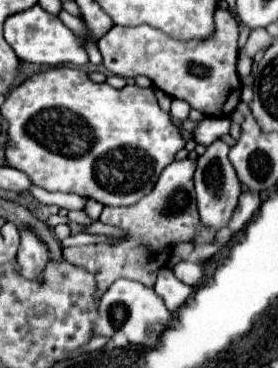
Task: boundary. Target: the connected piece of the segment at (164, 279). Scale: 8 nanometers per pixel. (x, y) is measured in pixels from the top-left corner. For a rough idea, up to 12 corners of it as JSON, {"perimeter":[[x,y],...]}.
{"perimeter":[[172,269],[158,271],[154,289],[170,311],[180,309],[192,287]]}

